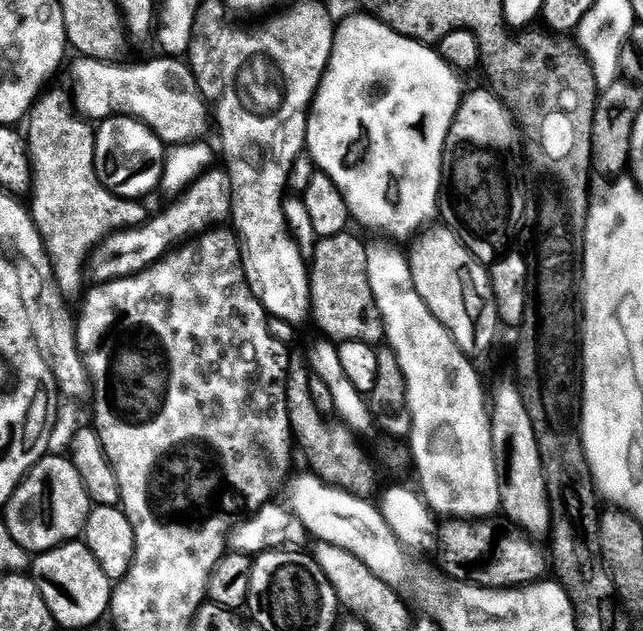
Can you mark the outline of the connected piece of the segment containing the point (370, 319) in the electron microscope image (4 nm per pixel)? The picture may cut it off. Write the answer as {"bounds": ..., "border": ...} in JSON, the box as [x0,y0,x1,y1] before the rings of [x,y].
{"bounds":[310,230,385,345],"border":[[[349,230],[333,236],[317,239],[316,249],[310,257],[311,315],[325,332],[327,339],[334,342],[362,342],[379,345],[385,339],[382,314],[370,288],[367,277],[367,254],[369,245],[364,245]]]}

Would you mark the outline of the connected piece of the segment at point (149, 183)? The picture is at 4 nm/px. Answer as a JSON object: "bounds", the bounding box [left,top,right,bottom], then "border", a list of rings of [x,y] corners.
{"bounds":[96,114,166,200],"border":[[[112,114],[96,128],[96,170],[100,173],[103,184],[115,192],[117,196],[123,196],[126,200],[140,200],[148,198],[152,191],[161,187],[164,178],[166,161],[166,145],[158,139],[152,129],[135,116],[125,114]]]}

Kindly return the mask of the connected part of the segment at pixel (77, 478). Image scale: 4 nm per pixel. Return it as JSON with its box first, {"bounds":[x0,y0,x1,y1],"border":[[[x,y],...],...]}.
{"bounds":[6,454,94,554],"border":[[[49,454],[28,471],[6,505],[6,523],[18,542],[30,554],[48,552],[62,544],[71,544],[83,537],[94,501],[83,474],[67,455]]]}

